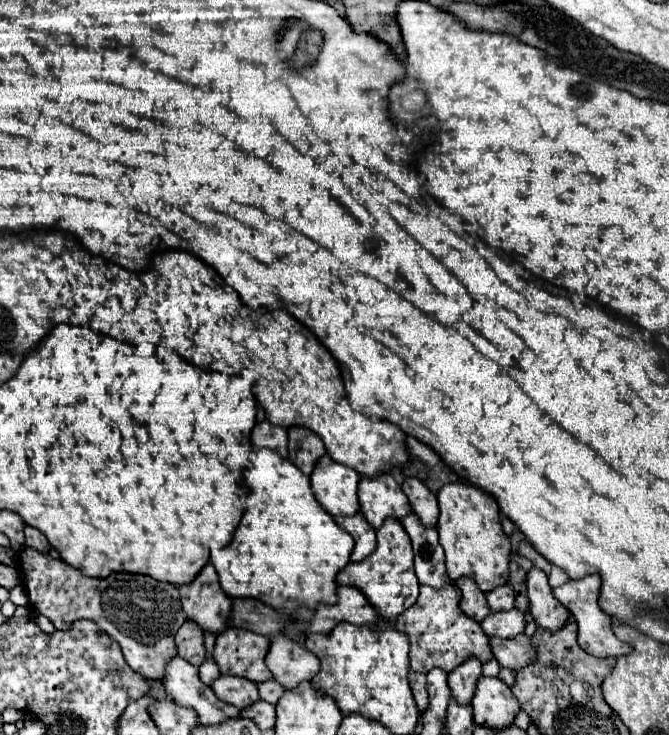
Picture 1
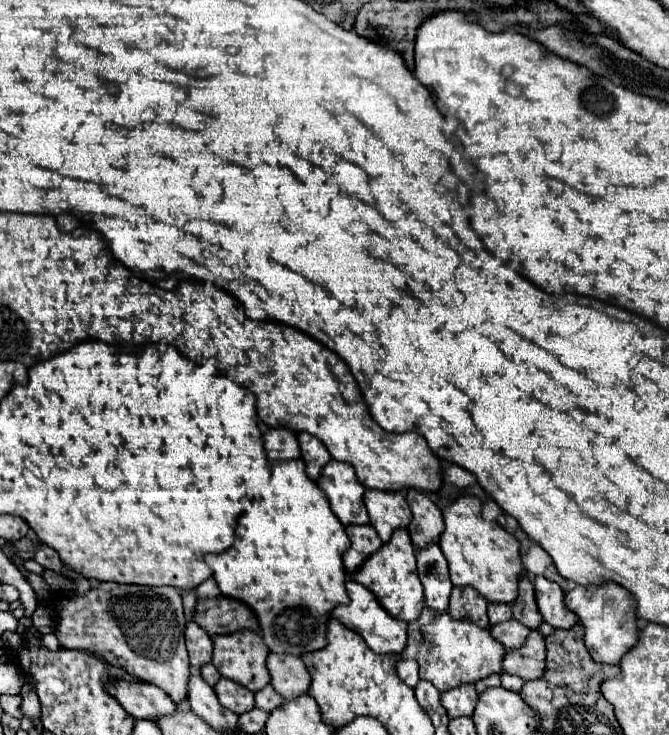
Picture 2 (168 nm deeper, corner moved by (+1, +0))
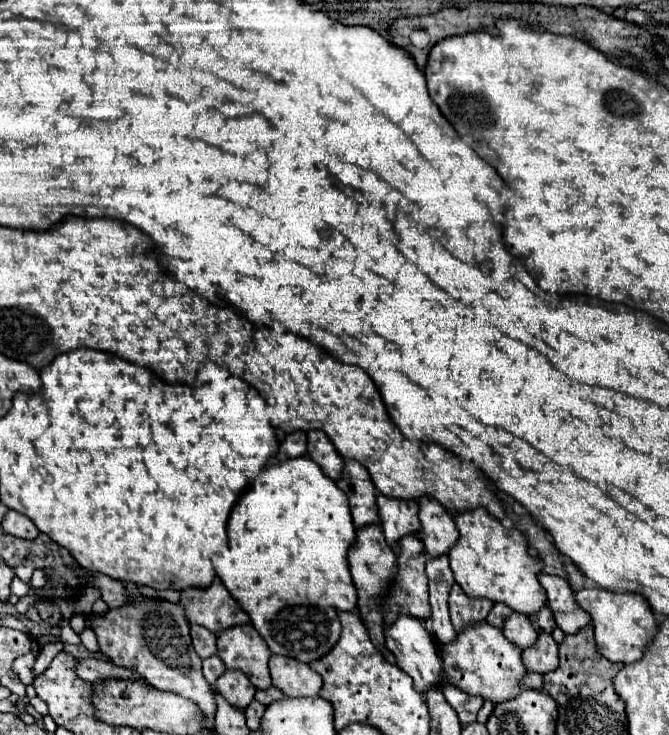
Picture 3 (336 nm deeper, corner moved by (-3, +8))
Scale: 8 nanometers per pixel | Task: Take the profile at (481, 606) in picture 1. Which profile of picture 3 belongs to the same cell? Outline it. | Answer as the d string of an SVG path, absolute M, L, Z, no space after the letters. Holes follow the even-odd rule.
M455 583L449 595L449 613L451 613L451 621L453 627L459 631L459 627L463 627L463 623L477 623L483 621L487 617L487 613L491 611L493 601L489 599L473 599L467 597L465 591Z

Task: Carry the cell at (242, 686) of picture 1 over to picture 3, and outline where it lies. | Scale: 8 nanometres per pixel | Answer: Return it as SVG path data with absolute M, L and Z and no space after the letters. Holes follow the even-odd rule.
M227 669L215 683L215 689L237 709L245 709L253 697L255 697L255 687L251 685L251 681L247 679L245 673L241 671L233 671L233 669Z

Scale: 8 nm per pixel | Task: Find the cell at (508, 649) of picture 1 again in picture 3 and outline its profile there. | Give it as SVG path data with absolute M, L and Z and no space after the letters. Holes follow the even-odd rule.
M541 633L535 645L523 649L523 663L527 671L535 671L541 675L547 671L553 671L559 665L557 643L553 641L553 637L549 633Z

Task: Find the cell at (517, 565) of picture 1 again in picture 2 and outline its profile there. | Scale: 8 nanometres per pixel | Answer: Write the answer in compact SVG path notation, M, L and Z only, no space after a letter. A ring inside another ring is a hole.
M527 577L519 581L519 597L511 609L513 609L513 617L519 619L519 623L523 623L529 629L537 629L539 623L543 623L543 617L539 615L539 609L535 603L533 585Z

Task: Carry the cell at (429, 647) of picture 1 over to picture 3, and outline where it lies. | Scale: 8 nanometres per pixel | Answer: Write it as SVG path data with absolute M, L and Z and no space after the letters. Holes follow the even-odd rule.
M487 621L465 625L451 643L441 643L437 647L437 655L443 661L443 673L439 679L441 687L453 685L461 691L467 691L469 695L491 699L493 703L509 699L521 689L519 679L525 675L521 649L515 647L515 643L507 641L501 629L489 625Z

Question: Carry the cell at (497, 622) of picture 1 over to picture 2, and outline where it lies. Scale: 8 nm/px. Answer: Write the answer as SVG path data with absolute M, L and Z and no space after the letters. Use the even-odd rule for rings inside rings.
M511 619L511 621L505 621L505 623L497 623L491 627L491 633L493 637L503 643L507 649L519 649L523 647L529 631L527 627L523 627L519 621Z

